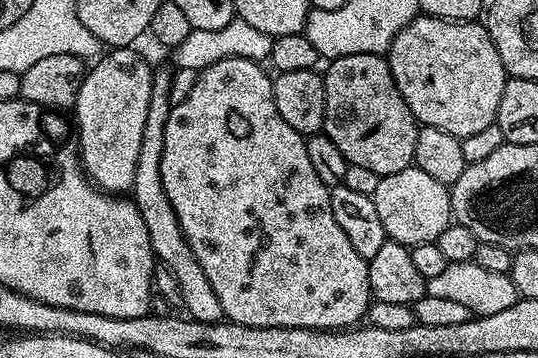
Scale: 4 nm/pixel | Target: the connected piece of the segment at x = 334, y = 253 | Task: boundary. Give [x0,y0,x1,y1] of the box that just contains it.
[162,58,372,330]

